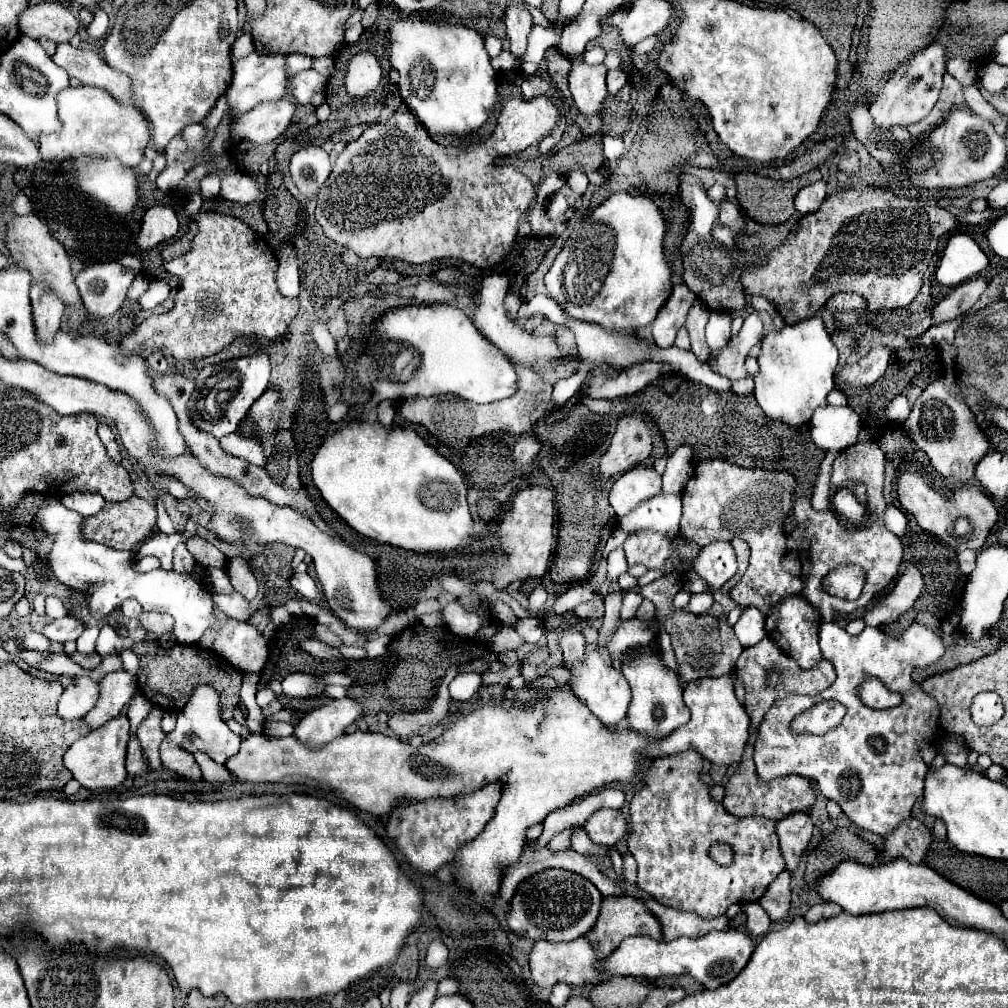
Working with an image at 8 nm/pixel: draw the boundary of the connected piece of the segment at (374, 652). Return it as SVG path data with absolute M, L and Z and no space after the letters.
M380 636L380 638L370 640L370 642L366 644L366 648L368 648L368 658L380 656L380 654L388 648L388 642L390 642L390 638L386 638L386 636Z

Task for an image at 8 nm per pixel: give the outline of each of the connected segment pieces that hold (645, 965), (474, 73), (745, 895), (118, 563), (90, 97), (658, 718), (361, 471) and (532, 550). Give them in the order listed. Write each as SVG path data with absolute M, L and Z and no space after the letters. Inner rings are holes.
M712 930L700 938L678 938L672 942L664 940L650 940L646 936L632 936L626 938L610 956L598 962L600 980L606 982L612 976L644 976L644 978L658 978L658 976L678 976L688 974L702 982L708 990L728 984L734 980L742 968L748 964L756 944L754 940L740 930Z
M394 20L390 26L388 56L392 68L400 72L398 90L410 112L422 122L430 136L468 136L476 132L488 120L490 112L498 106L496 72L490 64L490 56L484 50L484 38L466 26L446 22L422 22L422 20Z
M676 754L676 756L662 756L650 762L648 774L644 776L644 788L634 794L630 800L630 834L626 836L628 852L636 858L638 864L638 878L636 884L650 894L656 902L696 912L704 920L712 920L716 916L726 914L728 906L732 904L746 904L758 902L766 888L776 880L776 876L784 870L784 858L778 846L776 822L766 820L762 816L746 816L736 818L724 810L724 806L710 798L710 788L700 780L702 770L702 756L700 754ZM712 844L728 844L734 852L734 860L728 866L720 866L710 858Z
M48 502L36 510L34 522L48 536L54 536L54 546L50 550L50 566L54 576L76 590L82 590L90 596L92 612L110 614L120 608L124 600L136 600L146 612L164 612L170 614L174 622L174 636L180 644L196 644L200 636L214 624L212 614L212 598L210 594L190 576L174 570L152 570L152 572L136 572L136 550L114 550L104 544L88 542L82 534L82 516L74 510L68 510L62 502Z
M66 88L58 94L58 118L62 130L54 134L56 144L68 150L66 156L52 156L52 160L88 156L114 156L124 166L136 166L144 158L144 148L150 140L150 124L146 116L134 106L118 104L106 90L100 88Z
M640 648L636 658L622 660L622 672L632 688L632 704L628 708L628 728L650 738L662 740L678 726L686 724L690 718L690 710L682 700L682 686L678 674L672 672L664 662L662 656L652 654L650 650Z
M370 424L346 426L328 436L318 448L312 460L312 478L330 508L338 512L356 532L370 540L414 552L450 552L468 548L472 542L474 520L466 502L466 484L462 474L452 462L430 448L414 430L386 430L378 424L376 428Z
M530 486L516 494L510 512L498 524L500 544L508 556L506 564L496 572L494 586L504 590L518 578L540 578L548 570L548 564L554 556L556 548L556 532L554 532L554 502L552 490L546 486Z

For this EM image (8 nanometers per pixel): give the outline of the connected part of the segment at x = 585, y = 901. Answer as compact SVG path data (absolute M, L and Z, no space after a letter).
M550 868L518 884L510 908L506 910L508 928L510 932L532 940L550 940L550 942L576 940L594 926L600 912L600 904L602 894L592 882L574 872Z

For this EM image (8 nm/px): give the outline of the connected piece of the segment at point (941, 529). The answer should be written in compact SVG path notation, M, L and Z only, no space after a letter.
M904 472L898 482L898 500L906 512L910 512L916 520L916 524L924 530L946 542L948 546L954 546L956 552L962 552L966 548L970 550L980 550L982 544L986 542L986 536L990 534L998 510L992 502L992 498L982 492L978 486L962 486L960 490L954 492L950 500L940 496L934 488L930 488L918 472Z

